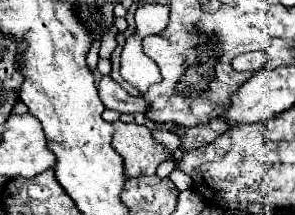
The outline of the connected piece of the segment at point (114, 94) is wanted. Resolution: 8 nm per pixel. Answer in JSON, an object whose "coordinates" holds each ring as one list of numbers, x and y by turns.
{"coordinates":[[103,76,97,88,101,88,101,102,105,104,105,108,119,110,123,114,145,112,147,108,143,98,135,98,135,96,131,98,111,76]]}

